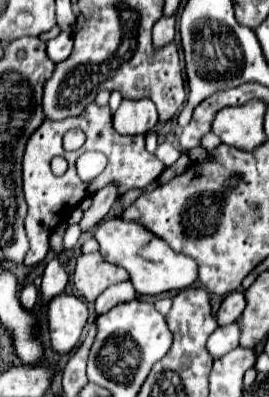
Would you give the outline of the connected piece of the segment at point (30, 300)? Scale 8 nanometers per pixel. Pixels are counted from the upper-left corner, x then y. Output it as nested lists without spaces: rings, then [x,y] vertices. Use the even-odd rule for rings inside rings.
[[[26,284],[22,290],[20,290],[20,302],[24,308],[32,310],[38,302],[38,288],[34,284]]]

